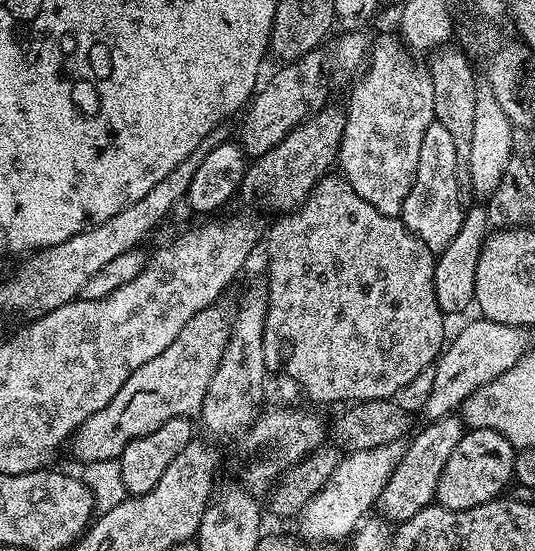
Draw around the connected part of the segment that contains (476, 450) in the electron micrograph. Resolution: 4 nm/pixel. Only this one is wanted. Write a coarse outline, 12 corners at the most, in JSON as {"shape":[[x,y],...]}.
{"shape":[[469,429],[443,467],[436,504],[470,509],[514,480],[513,445]]}

